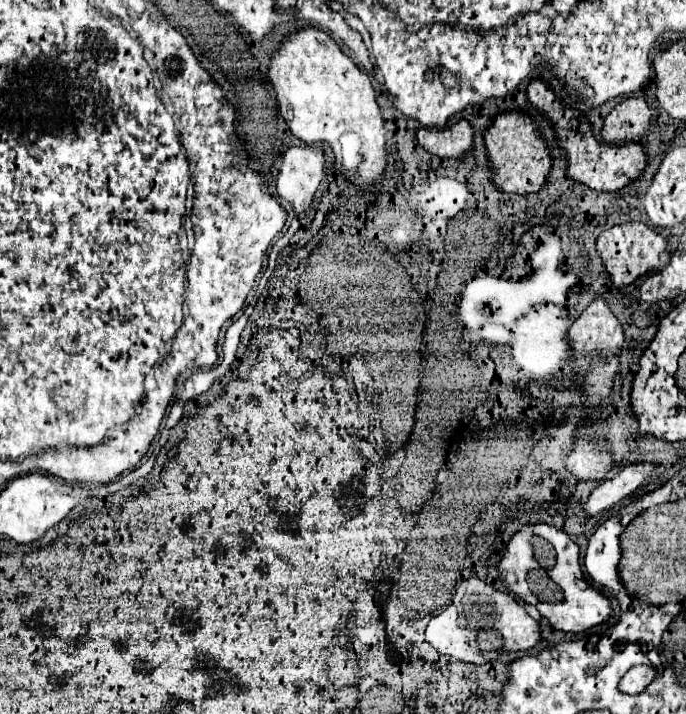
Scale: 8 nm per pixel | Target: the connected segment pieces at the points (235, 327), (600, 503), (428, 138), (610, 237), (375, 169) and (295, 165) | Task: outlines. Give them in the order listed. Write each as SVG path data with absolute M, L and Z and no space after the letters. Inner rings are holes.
M244 313L240 319L237 319L237 321L225 331L225 339L223 339L223 361L221 361L223 367L227 367L229 363L233 363L235 351L237 351L237 343L239 343L239 335L241 335L245 327L245 320L247 321L250 315L251 313Z
M639 463L639 465L627 465L625 469L621 469L613 479L601 481L591 495L587 497L585 505L583 505L583 513L587 517L597 515L609 507L613 507L615 503L619 503L623 497L631 495L637 487L641 487L645 483L645 479L651 475L653 465L651 463Z
M461 119L449 129L417 129L415 137L419 145L441 159L461 159L473 151L473 125Z
M621 223L621 225L613 225L611 229L603 231L597 237L597 253L603 259L603 265L609 273L611 285L615 289L627 287L631 285L639 275L653 271L653 269L663 269L669 263L669 243L651 227L647 227L645 223Z
M309 27L301 29L293 35L289 35L279 51L273 55L269 63L269 73L275 93L277 93L278 112L289 125L291 133L305 141L307 145L327 145L331 147L335 155L335 169L345 177L347 183L351 183L355 189L359 189L357 199L365 203L367 209L377 205L377 197L381 195L379 189L385 181L385 169L387 169L387 143L385 143L385 127L379 113L379 105L375 101L375 91L371 87L369 75L361 71L351 57L347 57L337 41L327 35L321 29Z
M291 147L283 157L277 177L277 195L285 199L295 215L311 205L313 193L323 179L323 149L321 147Z

